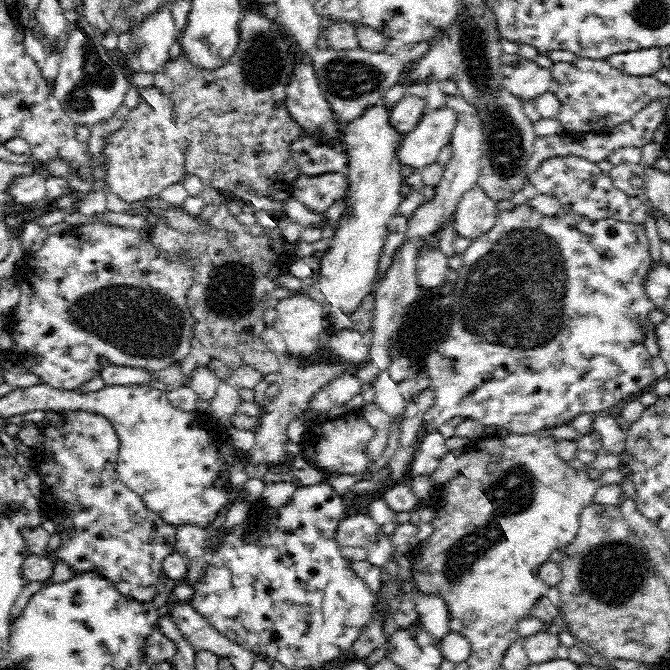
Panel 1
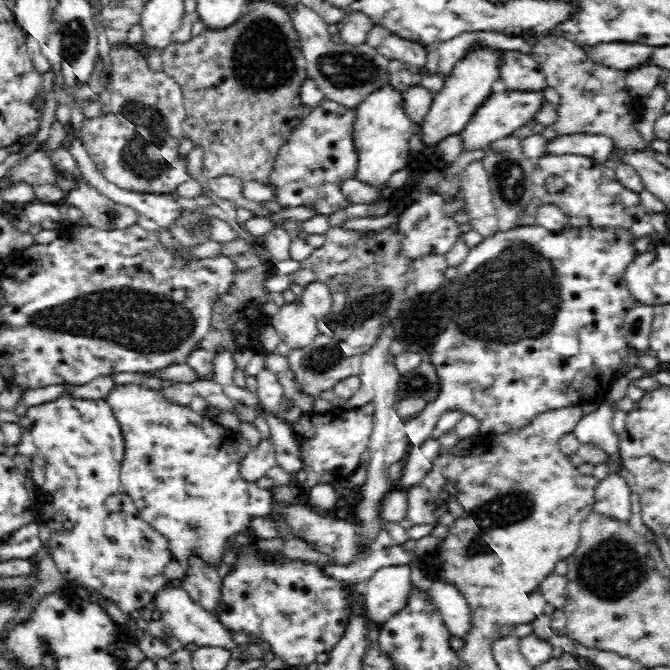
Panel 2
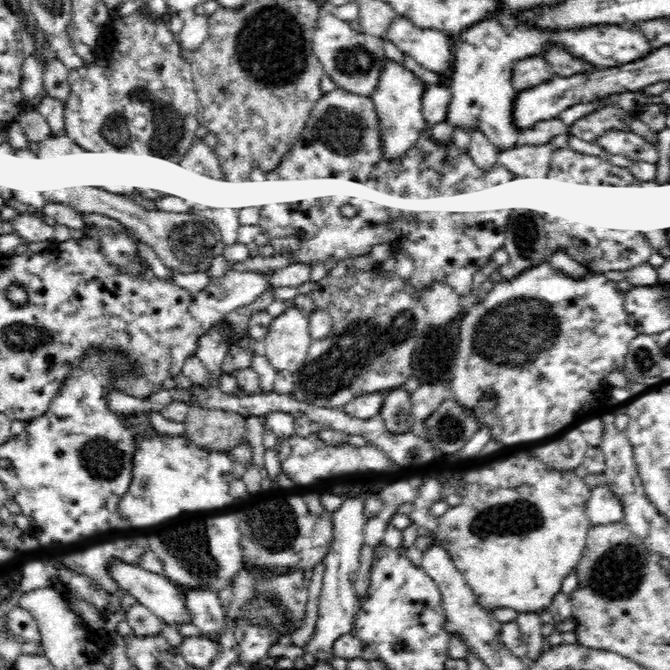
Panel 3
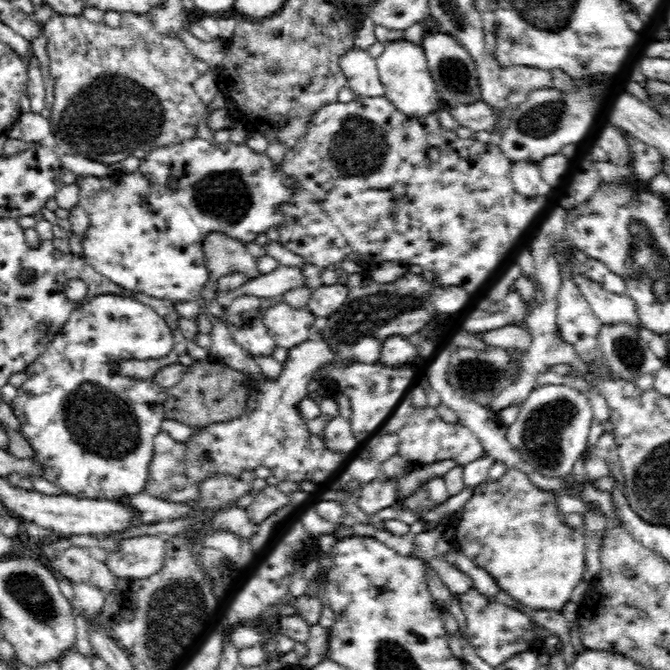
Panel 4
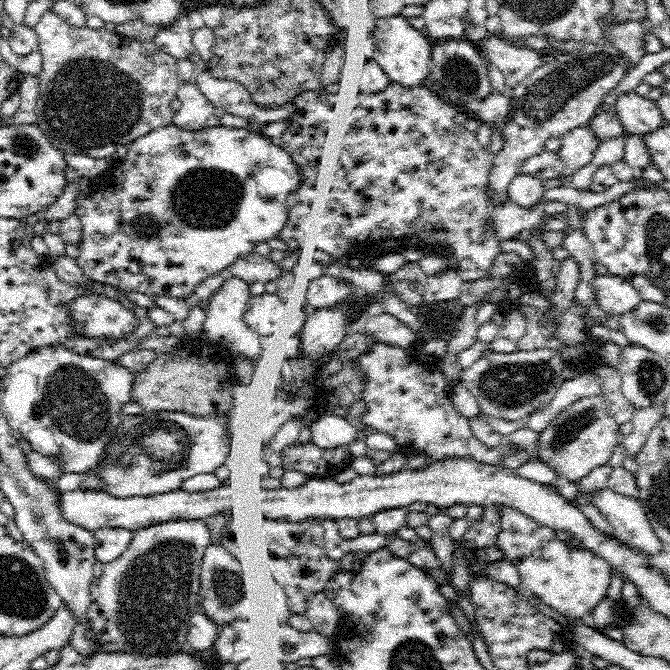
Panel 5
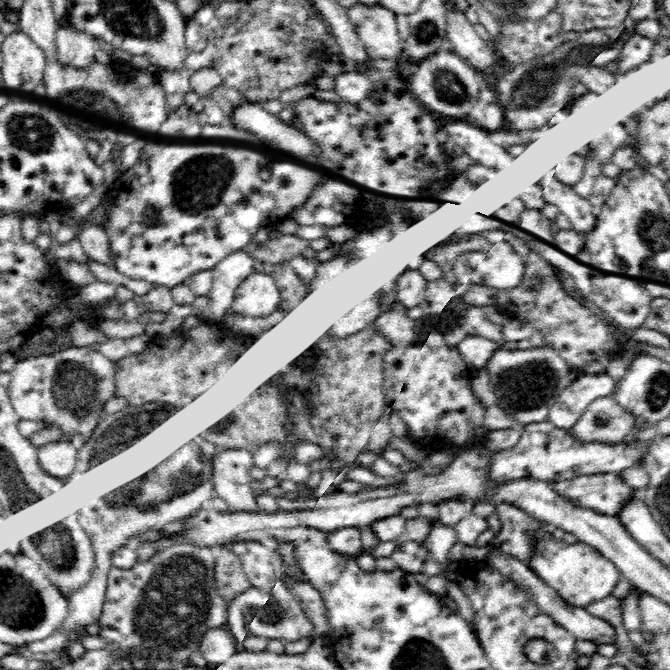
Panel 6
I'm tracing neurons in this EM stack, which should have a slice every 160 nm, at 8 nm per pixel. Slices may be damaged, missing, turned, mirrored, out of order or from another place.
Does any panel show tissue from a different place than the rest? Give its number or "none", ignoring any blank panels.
none

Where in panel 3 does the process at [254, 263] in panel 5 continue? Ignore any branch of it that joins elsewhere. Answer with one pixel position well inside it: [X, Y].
[185, 242]

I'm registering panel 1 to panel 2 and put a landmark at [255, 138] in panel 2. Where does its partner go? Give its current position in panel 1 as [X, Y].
[255, 138]

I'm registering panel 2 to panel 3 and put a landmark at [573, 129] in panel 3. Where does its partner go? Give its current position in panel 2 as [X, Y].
[562, 127]

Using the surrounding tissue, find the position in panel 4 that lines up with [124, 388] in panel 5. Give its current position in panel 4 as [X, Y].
[146, 398]

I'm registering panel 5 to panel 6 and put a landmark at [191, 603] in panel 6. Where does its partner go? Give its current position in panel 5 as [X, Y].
[177, 583]

